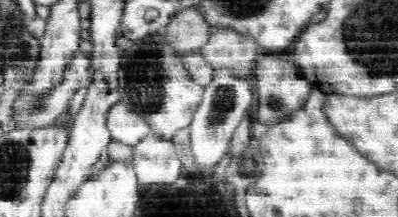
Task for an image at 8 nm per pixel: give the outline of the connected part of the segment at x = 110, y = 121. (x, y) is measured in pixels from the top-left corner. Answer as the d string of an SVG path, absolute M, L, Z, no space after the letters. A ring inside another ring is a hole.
M121 101L113 103L106 113L106 127L112 141L128 146L137 145L141 139L151 134L145 119L130 111Z

